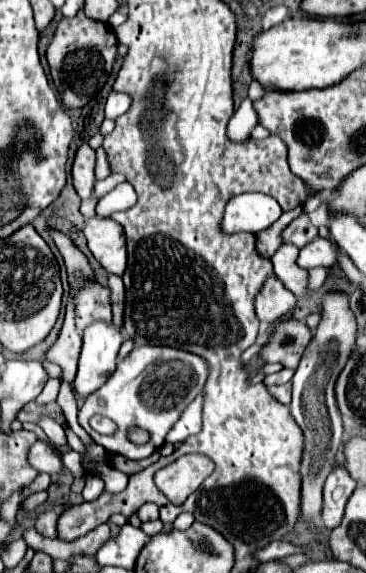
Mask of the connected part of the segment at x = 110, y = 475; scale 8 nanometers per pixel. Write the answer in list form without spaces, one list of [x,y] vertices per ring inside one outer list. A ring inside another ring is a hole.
[[[97,464],[91,468],[93,474],[99,474],[103,480],[105,480],[105,490],[107,492],[121,492],[125,490],[127,482],[129,482],[129,476],[115,470],[115,468],[105,468],[103,464]]]

